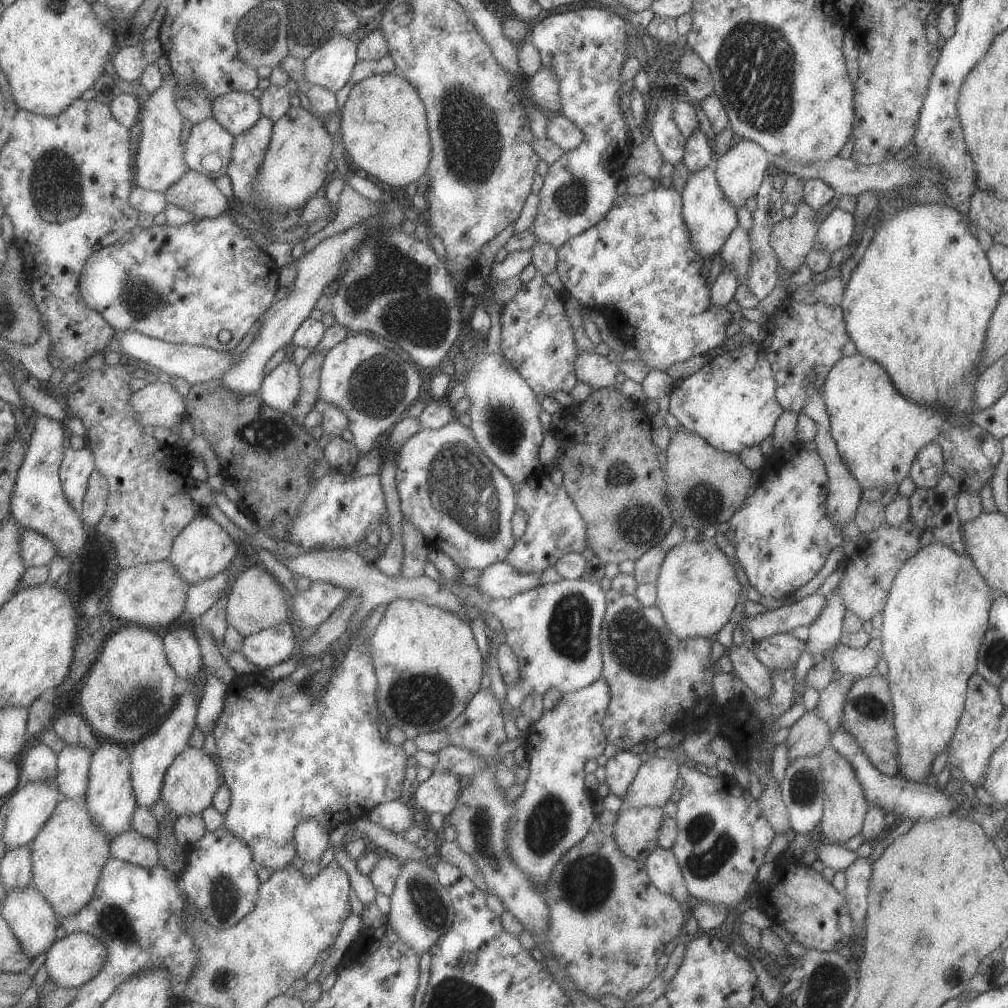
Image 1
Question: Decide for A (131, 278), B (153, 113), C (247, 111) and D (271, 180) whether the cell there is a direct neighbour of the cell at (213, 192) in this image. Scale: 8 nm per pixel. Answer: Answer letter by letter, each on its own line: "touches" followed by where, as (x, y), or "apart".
A: touches (214, 217)
B: touches (177, 181)
C: apart
D: apart

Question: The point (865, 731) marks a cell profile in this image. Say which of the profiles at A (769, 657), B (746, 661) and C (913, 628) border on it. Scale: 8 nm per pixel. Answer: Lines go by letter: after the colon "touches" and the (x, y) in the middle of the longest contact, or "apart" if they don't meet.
A: apart
B: apart
C: touches (892, 723)

